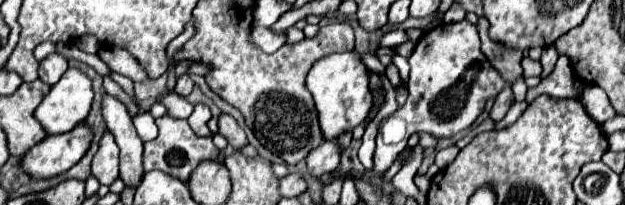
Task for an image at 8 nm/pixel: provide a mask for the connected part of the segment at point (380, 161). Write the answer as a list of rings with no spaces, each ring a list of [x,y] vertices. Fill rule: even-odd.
[[[379,132],[377,136],[377,150],[375,150],[375,156],[373,156],[373,168],[369,170],[371,176],[381,176],[383,172],[389,170],[389,166],[395,162],[395,158],[405,150],[407,142],[401,140],[397,144],[385,144],[383,142],[383,136]]]

